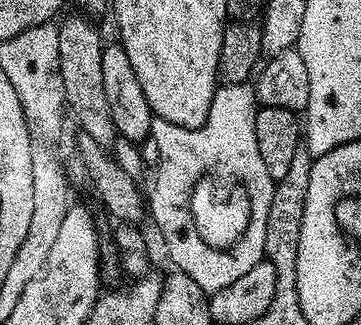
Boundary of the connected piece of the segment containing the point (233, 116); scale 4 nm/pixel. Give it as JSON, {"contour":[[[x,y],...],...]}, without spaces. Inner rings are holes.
{"contour":[[[253,83],[245,84],[222,84],[214,92],[212,106],[208,110],[208,118],[198,128],[181,128],[175,124],[169,124],[163,120],[155,118],[150,127],[150,136],[154,138],[159,150],[159,160],[166,160],[166,168],[156,168],[156,170],[198,170],[200,164],[206,166],[212,172],[212,178],[218,170],[218,162],[222,154],[228,154],[228,164],[242,164],[240,168],[230,168],[228,174],[236,174],[246,180],[254,180],[252,190],[218,190],[218,192],[254,192],[254,194],[236,194],[232,198],[230,206],[220,206],[226,208],[222,214],[216,214],[208,218],[208,222],[200,224],[200,218],[206,218],[206,210],[158,210],[152,218],[174,218],[178,222],[178,216],[190,216],[194,224],[198,224],[197,230],[192,236],[197,240],[195,245],[186,244],[186,260],[178,256],[178,242],[164,242],[165,251],[168,253],[168,260],[177,271],[188,274],[196,286],[200,286],[207,294],[213,294],[216,290],[224,290],[224,286],[232,286],[236,278],[248,274],[252,266],[259,264],[266,255],[264,250],[264,230],[268,230],[268,206],[272,206],[272,194],[276,181],[268,174],[268,169],[264,167],[264,162],[260,158],[260,146],[256,146],[256,114],[258,113],[258,97],[254,94]]]}

